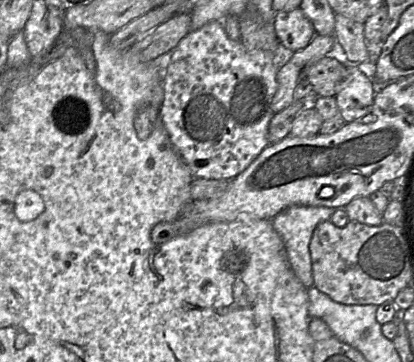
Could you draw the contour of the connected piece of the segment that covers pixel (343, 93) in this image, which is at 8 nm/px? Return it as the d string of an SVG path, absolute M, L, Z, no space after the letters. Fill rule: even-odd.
M350 65L346 85L336 94L338 112L346 123L351 123L370 113L377 85L367 76L362 65Z

